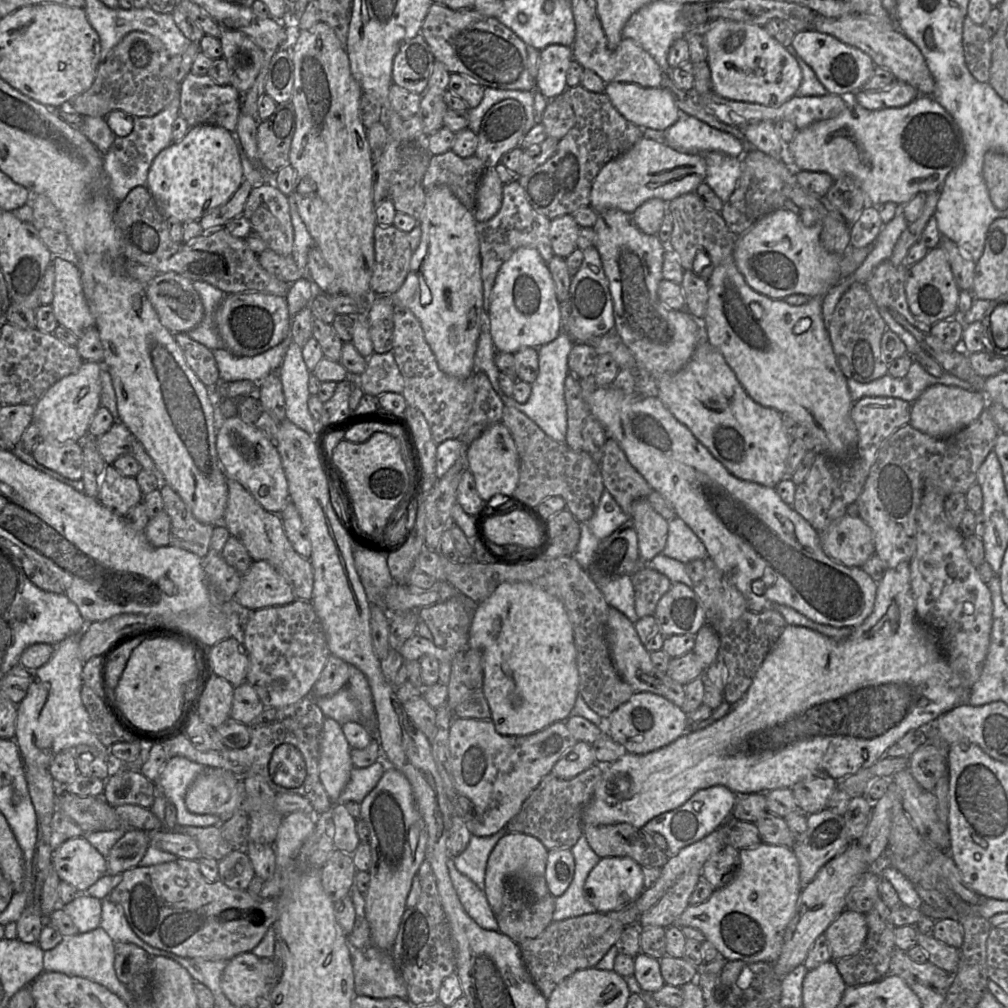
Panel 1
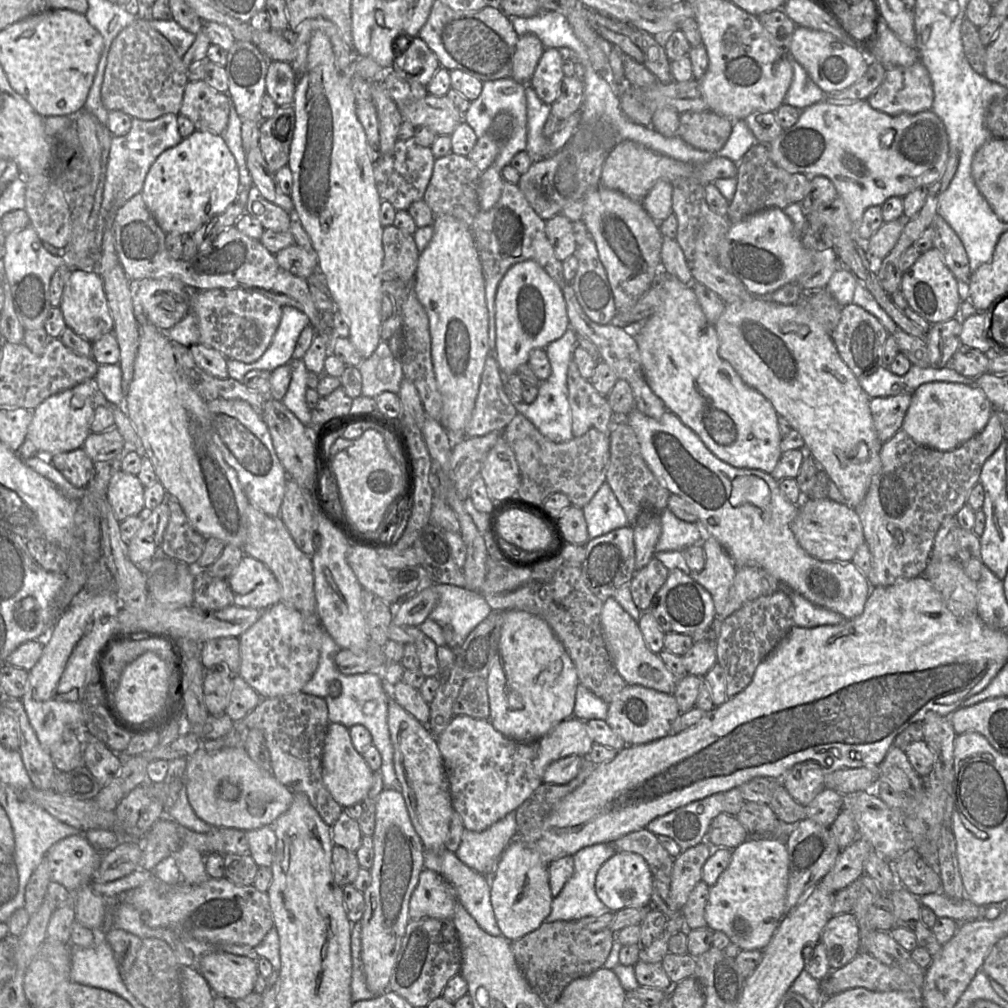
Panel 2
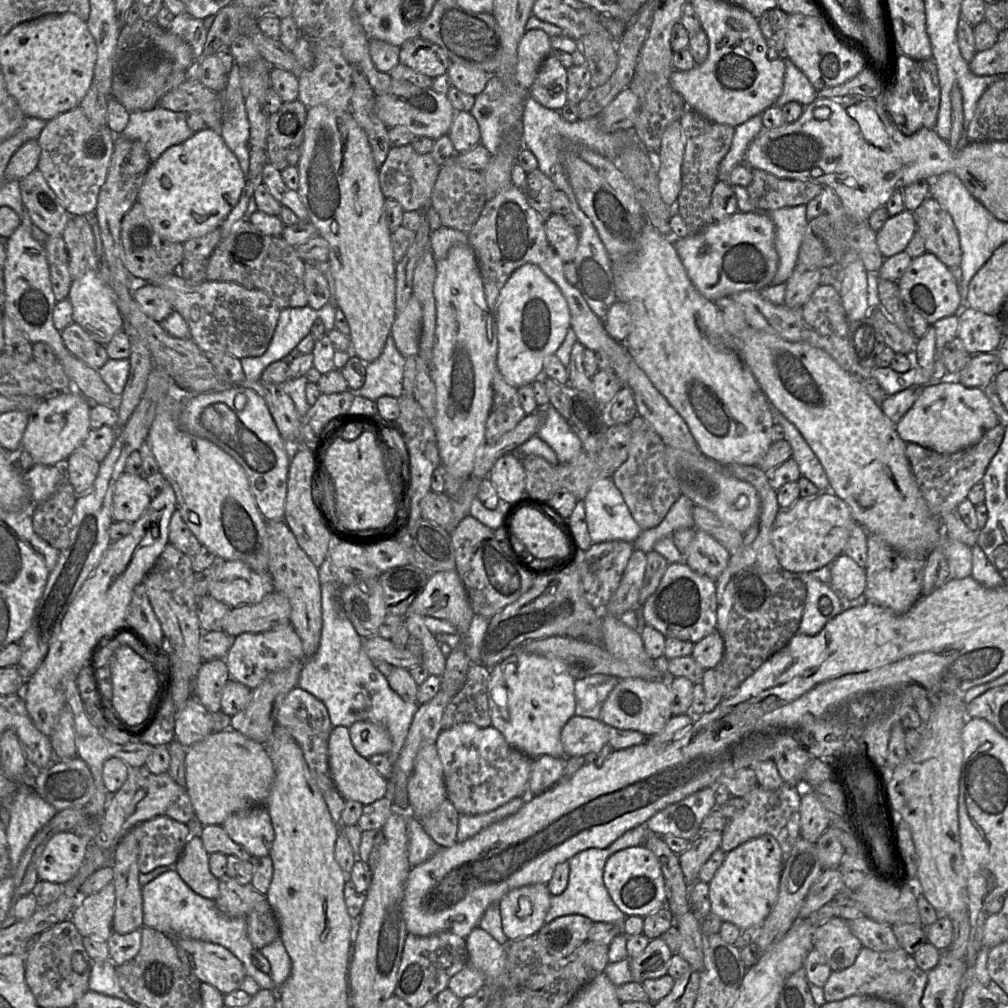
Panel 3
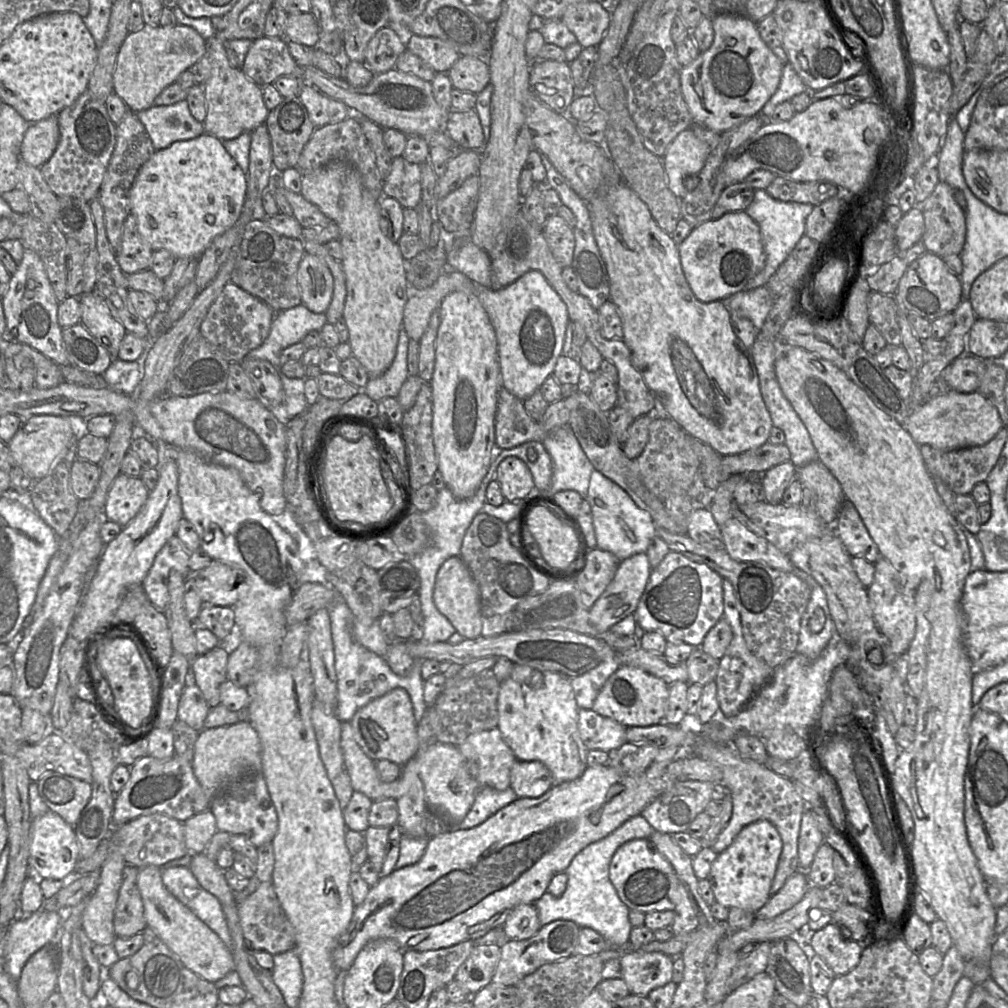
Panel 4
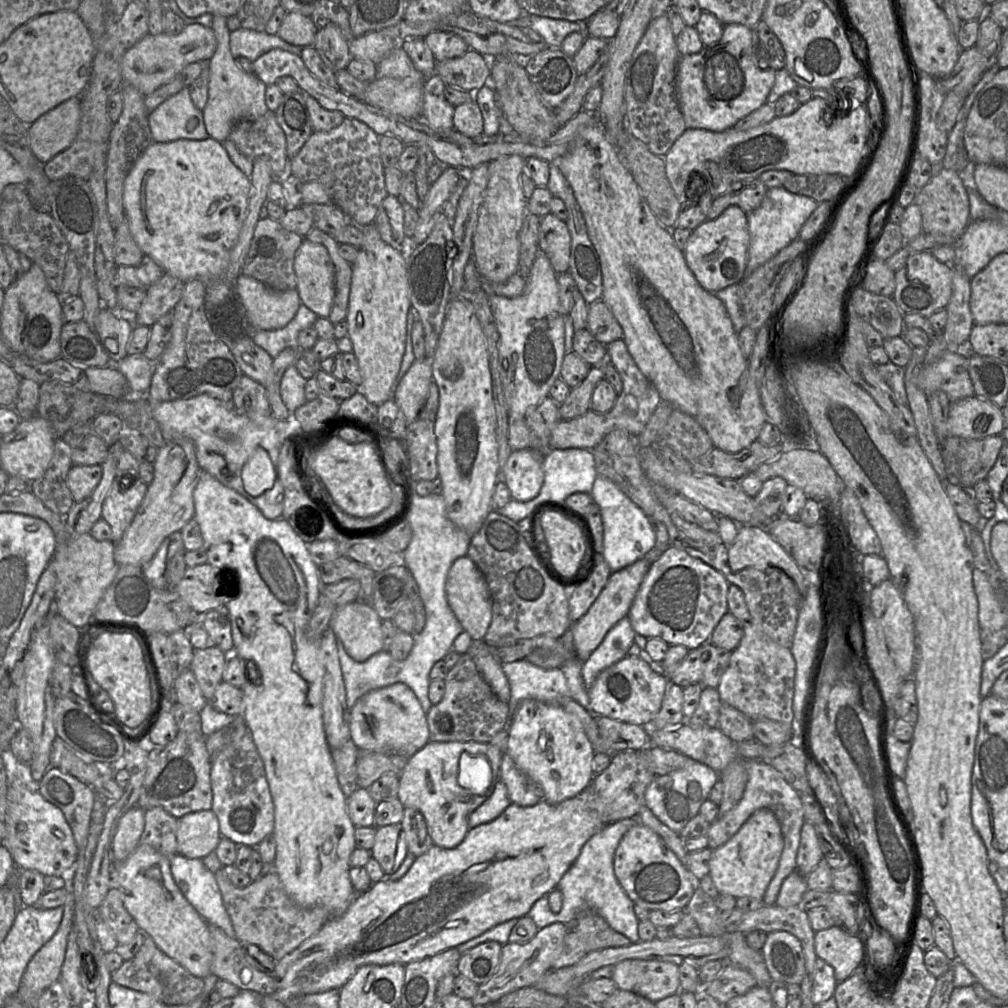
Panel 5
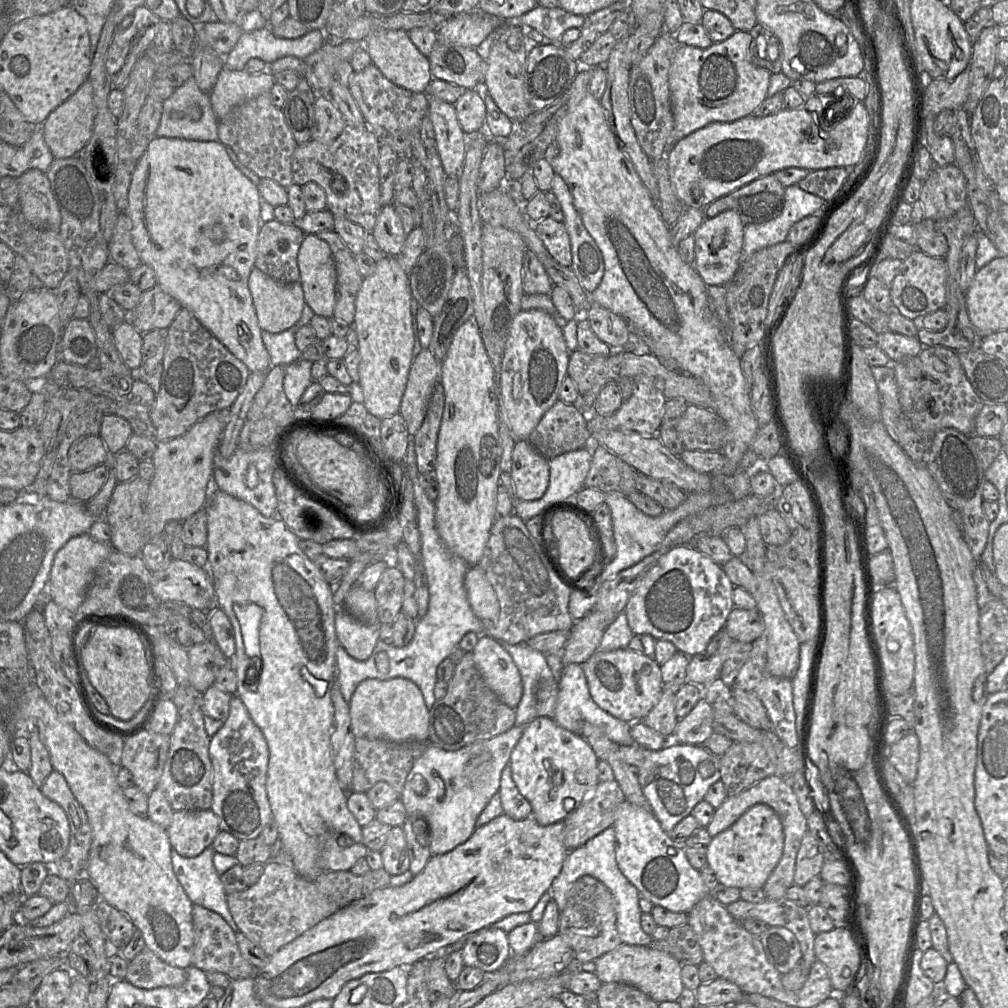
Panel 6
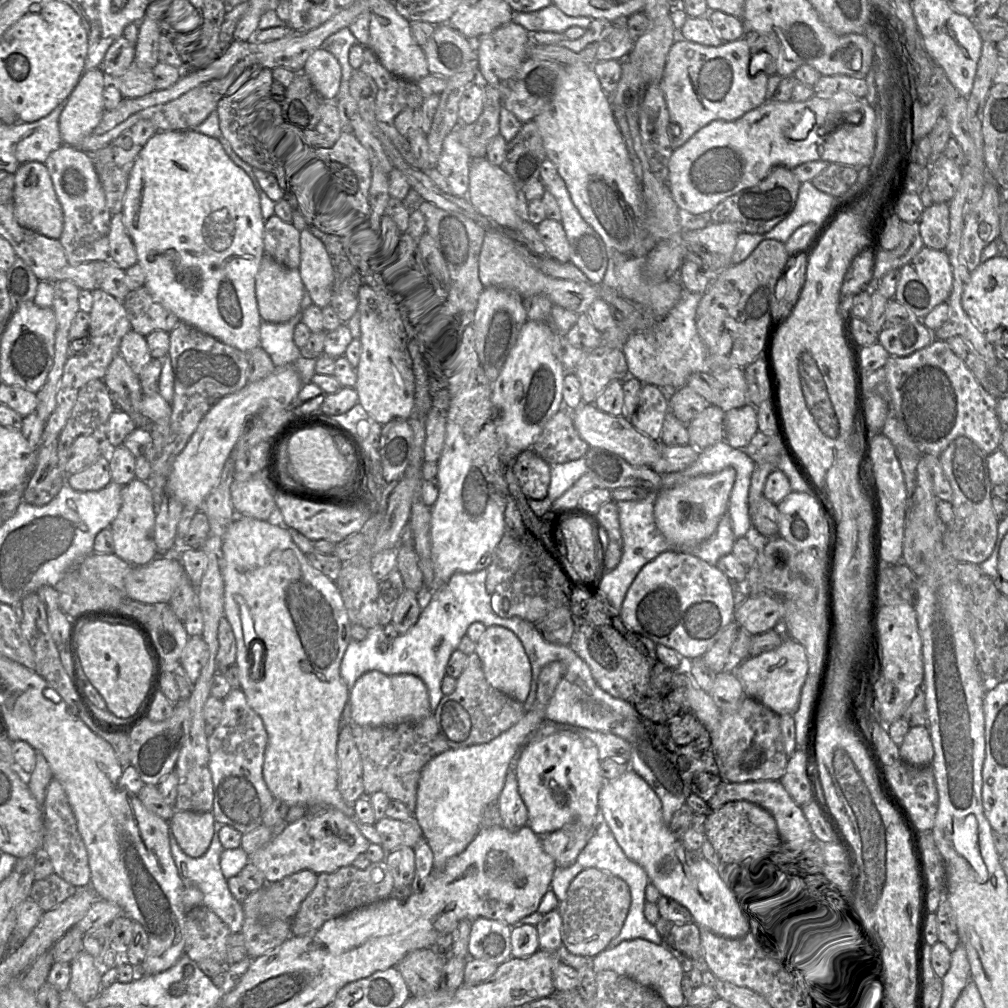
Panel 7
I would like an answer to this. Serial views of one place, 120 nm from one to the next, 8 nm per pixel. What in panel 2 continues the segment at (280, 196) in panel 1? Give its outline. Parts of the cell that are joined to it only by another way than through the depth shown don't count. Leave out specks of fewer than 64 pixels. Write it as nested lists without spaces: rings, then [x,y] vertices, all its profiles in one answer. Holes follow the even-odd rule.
[[[252,185],[249,188],[247,199],[245,213],[257,220],[265,230],[275,232],[290,231],[291,214],[280,206],[268,201],[256,186]]]

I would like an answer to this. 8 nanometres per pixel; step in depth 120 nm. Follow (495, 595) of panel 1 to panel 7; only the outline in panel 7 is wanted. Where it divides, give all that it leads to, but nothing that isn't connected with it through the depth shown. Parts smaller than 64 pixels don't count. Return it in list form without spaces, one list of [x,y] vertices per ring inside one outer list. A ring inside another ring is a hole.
[[[555,733],[541,740],[529,740],[514,761],[513,770],[517,777],[519,794],[528,811],[527,825],[540,837],[551,834],[573,821],[579,821],[588,828],[598,825],[597,798],[602,787],[598,752],[593,742],[582,742],[573,736],[578,735]]]

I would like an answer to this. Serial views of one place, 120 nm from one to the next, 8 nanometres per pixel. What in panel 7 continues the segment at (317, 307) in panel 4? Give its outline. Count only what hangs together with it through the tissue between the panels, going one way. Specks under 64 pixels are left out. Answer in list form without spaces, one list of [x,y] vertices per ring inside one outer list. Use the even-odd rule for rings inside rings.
[[[306,229],[300,235],[300,275],[313,304],[321,309],[330,305],[334,283],[330,248],[324,238]]]

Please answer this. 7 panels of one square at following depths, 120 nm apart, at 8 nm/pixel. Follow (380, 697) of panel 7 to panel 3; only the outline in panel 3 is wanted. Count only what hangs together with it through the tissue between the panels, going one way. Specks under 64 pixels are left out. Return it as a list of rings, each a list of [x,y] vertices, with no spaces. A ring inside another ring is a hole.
[[[357,721],[348,729],[353,747],[361,756],[369,759],[376,754],[389,755],[392,739],[382,725],[370,721]]]

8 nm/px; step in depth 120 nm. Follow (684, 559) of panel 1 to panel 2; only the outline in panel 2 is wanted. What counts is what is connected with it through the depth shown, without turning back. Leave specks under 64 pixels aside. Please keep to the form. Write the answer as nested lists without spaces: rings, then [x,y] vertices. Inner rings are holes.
[[[668,508],[661,512],[661,534],[655,552],[682,551],[683,549],[703,542],[704,533],[697,523],[677,518]]]

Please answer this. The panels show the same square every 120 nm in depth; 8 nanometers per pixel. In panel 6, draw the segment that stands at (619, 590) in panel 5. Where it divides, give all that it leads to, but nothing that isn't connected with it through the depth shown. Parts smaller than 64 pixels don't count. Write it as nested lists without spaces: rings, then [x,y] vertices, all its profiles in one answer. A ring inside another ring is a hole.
[[[594,609],[575,621],[562,650],[563,665],[586,662],[598,650],[604,632],[604,616]]]

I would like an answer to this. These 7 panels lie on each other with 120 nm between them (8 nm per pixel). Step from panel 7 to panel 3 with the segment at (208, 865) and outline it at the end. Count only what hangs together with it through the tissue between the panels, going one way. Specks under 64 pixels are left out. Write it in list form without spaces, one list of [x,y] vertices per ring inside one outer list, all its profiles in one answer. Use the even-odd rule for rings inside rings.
[[[175,870],[164,872],[152,881],[142,886],[143,899],[143,926],[153,928],[171,938],[190,938],[205,942],[219,944],[228,949],[243,964],[246,975],[253,978],[261,989],[275,990],[275,985],[269,974],[258,970],[252,961],[254,946],[247,934],[247,924],[245,917],[229,917],[223,914],[217,907],[215,900],[204,898],[196,894],[180,878]]]

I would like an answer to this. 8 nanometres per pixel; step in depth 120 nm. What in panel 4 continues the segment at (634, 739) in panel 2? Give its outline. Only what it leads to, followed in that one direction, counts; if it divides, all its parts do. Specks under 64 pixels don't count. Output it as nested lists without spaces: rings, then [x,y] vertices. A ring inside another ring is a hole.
[[[621,665],[602,687],[592,709],[601,716],[614,719],[626,728],[664,723],[670,695],[669,686],[662,679],[640,668]]]

